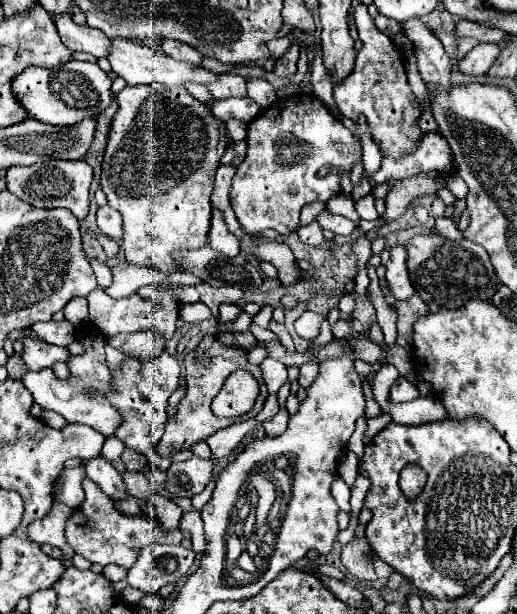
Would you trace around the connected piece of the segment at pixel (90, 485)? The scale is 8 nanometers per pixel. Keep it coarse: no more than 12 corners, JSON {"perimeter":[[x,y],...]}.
{"perimeter":[[89,479],[65,535],[91,563],[131,569],[143,547],[181,543],[147,513],[121,515]]}

